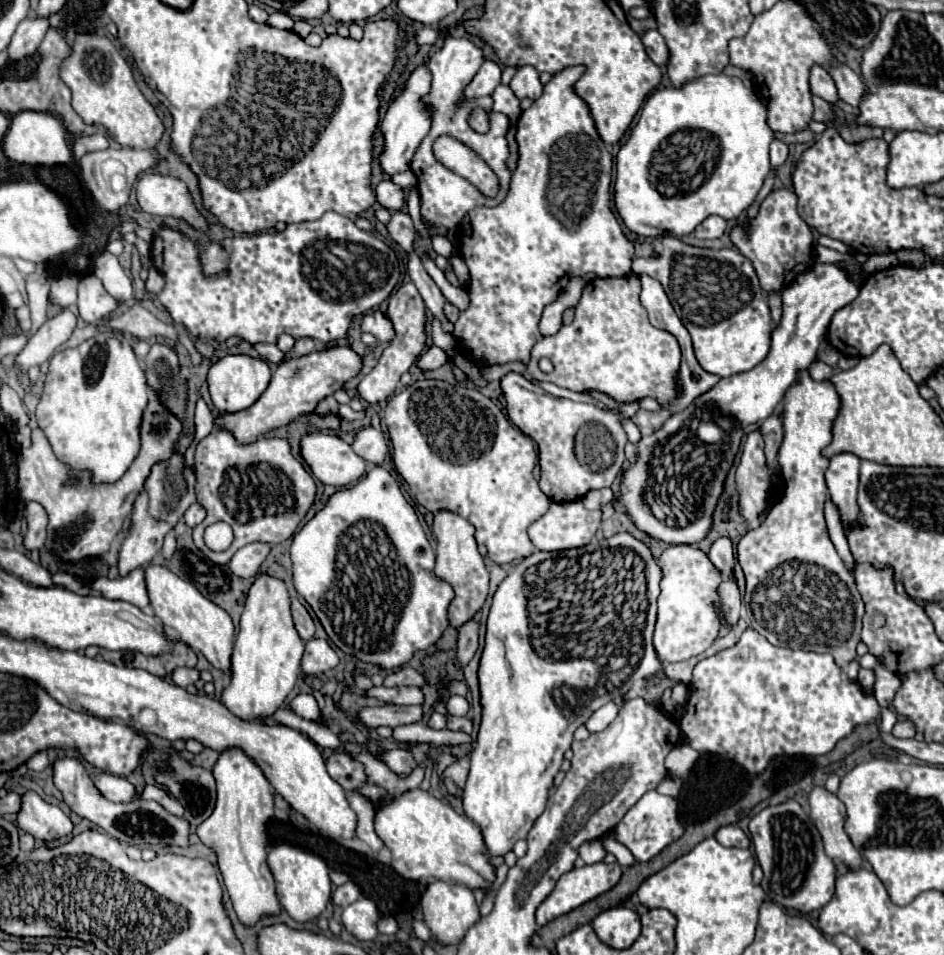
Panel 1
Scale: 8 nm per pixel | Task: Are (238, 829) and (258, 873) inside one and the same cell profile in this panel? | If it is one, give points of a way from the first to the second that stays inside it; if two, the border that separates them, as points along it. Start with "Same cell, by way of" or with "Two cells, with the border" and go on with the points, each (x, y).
Same cell, by way of (242, 833)

